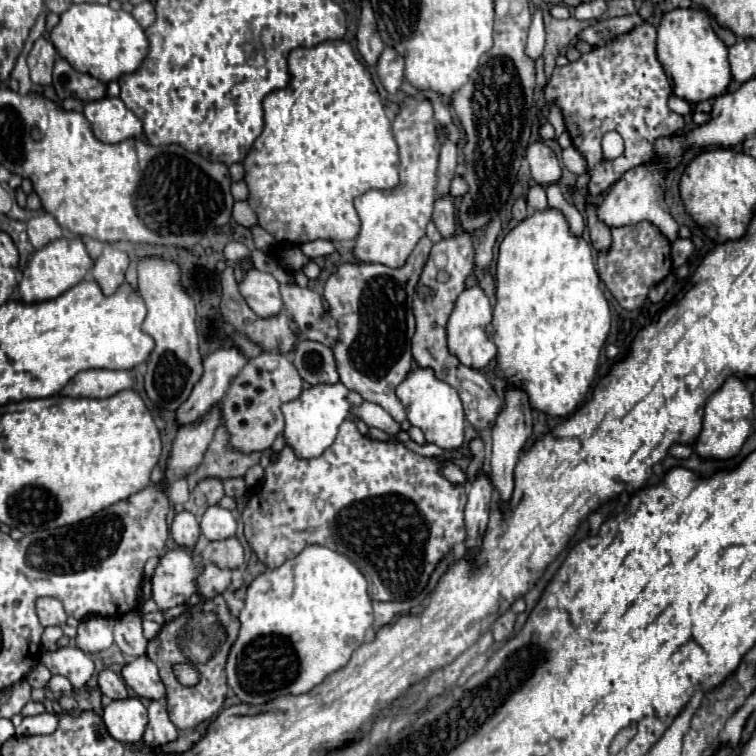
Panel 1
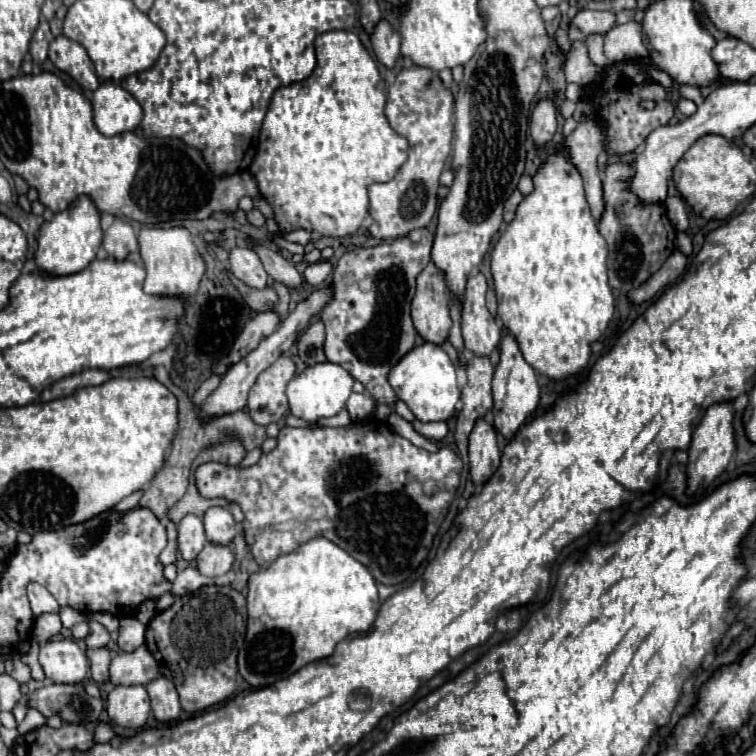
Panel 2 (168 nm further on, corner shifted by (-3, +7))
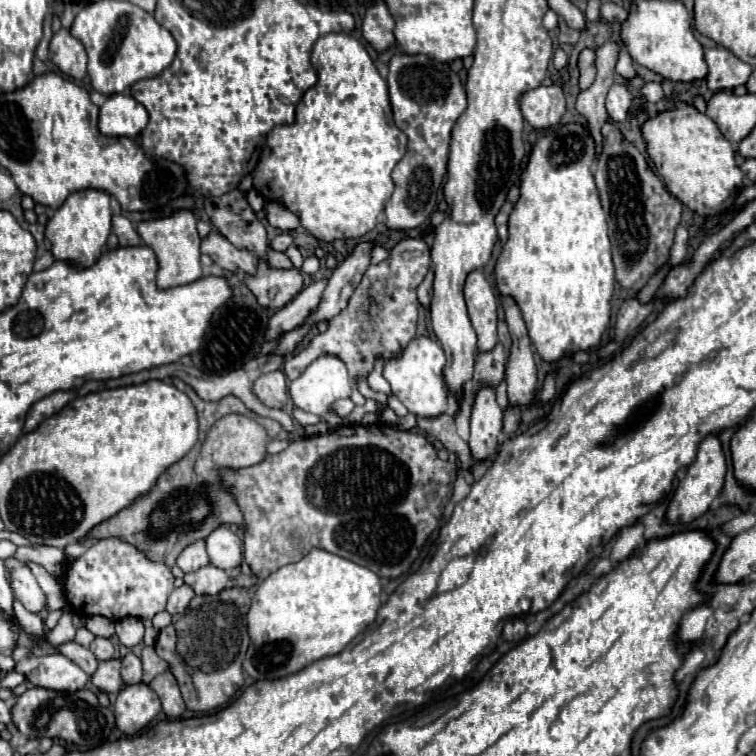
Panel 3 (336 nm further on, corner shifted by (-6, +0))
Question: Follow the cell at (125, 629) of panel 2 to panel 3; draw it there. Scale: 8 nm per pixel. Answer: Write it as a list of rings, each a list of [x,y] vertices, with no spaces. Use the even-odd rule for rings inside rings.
[[[132,651],[122,659],[120,677],[122,677],[122,681],[126,685],[134,685],[134,683],[142,681],[142,663],[140,663],[140,659]]]

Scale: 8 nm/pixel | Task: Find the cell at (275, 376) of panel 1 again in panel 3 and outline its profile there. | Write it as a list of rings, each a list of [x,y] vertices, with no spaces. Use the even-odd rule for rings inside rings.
[[[278,369],[272,373],[266,373],[254,381],[254,393],[256,397],[268,405],[282,409],[288,401],[288,391],[286,391],[286,375]]]

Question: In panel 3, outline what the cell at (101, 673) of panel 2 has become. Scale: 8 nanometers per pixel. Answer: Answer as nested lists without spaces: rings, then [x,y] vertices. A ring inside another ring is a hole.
[[[70,641],[70,643],[62,643],[56,647],[58,653],[62,653],[64,657],[68,657],[72,663],[76,663],[80,669],[84,669],[88,675],[92,675],[92,671],[96,671],[98,667],[98,659],[92,655],[90,649]]]

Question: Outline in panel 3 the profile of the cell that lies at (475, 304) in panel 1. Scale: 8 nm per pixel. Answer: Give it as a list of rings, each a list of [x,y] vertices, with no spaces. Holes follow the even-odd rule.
[[[480,269],[472,271],[464,283],[464,299],[468,305],[470,321],[478,335],[478,351],[490,351],[496,341],[498,323],[498,301]]]

